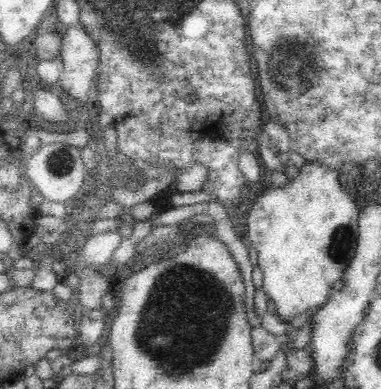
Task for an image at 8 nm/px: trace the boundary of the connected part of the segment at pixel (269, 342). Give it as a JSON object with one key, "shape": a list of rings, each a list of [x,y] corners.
{"shape":[[[252,300],[246,302],[246,308],[248,308],[247,314],[251,324],[253,350],[255,351],[254,361],[260,363],[271,361],[280,350],[279,337],[268,333],[260,326],[260,317],[254,311],[254,302]]]}

